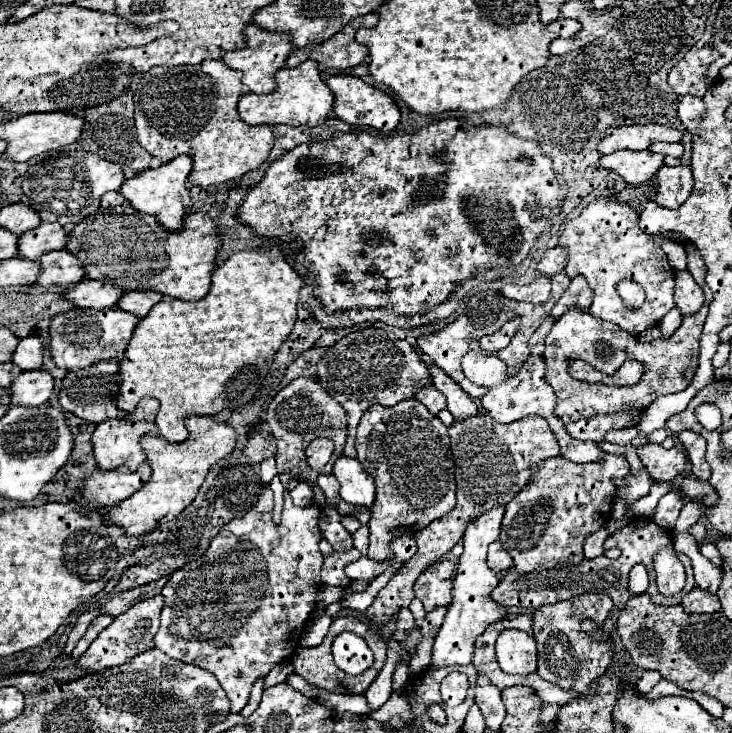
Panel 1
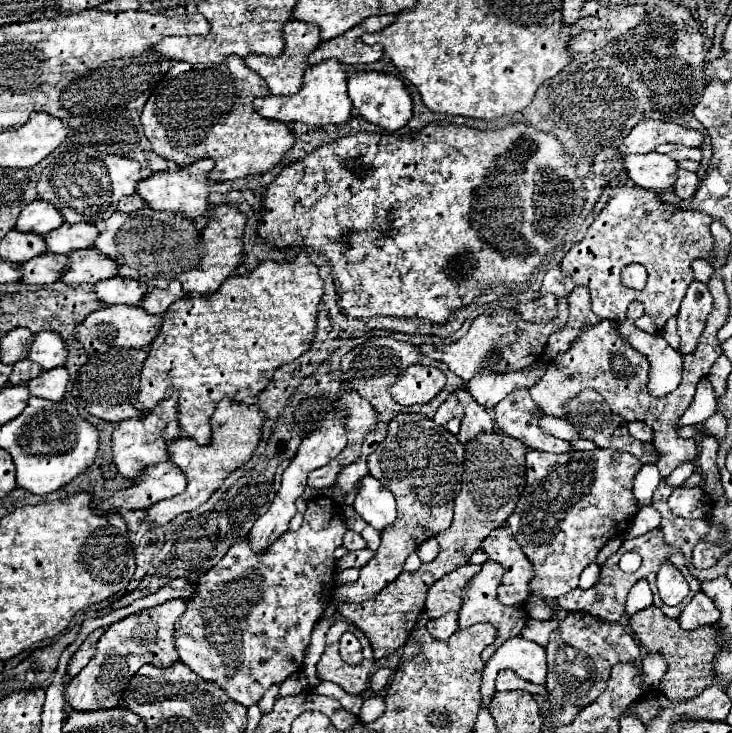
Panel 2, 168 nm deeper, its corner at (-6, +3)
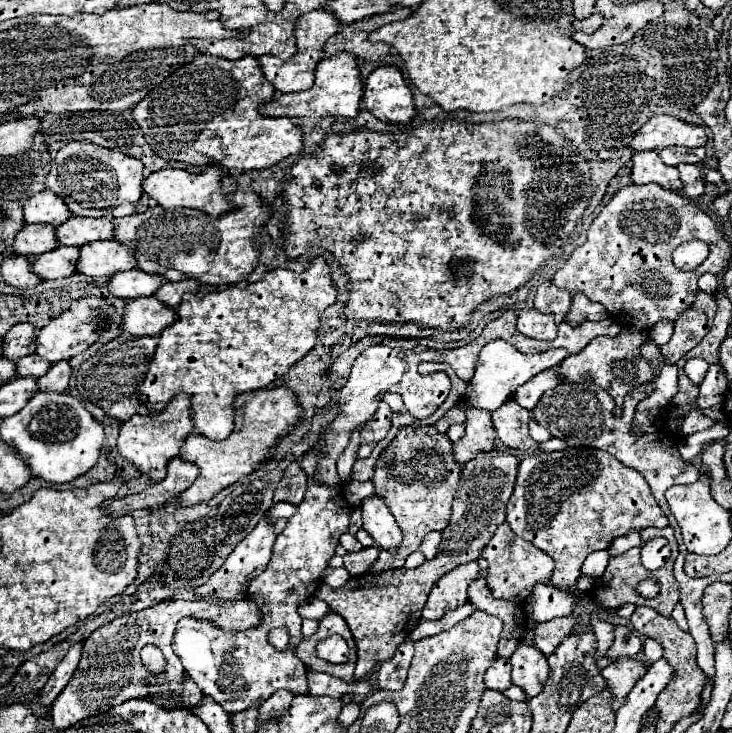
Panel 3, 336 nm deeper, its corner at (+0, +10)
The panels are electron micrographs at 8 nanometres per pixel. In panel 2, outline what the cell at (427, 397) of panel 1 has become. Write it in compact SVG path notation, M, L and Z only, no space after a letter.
M450 394L448 400L438 408L438 412L434 416L434 422L440 424L440 426L446 426L452 418L460 418L460 420L464 418L464 408L454 394Z

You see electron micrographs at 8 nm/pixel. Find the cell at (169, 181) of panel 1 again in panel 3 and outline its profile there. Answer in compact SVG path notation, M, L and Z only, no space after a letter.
M208 165L200 173L190 173L186 169L160 169L150 173L148 179L144 179L142 189L158 201L158 205L172 209L172 207L190 207L204 211L210 217L218 217L226 211L230 211L230 201L220 193L220 167Z

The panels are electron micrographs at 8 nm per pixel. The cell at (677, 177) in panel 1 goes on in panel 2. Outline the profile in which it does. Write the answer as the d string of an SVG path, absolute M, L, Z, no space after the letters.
M682 168L678 170L678 182L674 186L674 192L676 192L678 198L690 200L696 194L698 186L700 186L700 180L694 172L688 172L688 170L682 170Z

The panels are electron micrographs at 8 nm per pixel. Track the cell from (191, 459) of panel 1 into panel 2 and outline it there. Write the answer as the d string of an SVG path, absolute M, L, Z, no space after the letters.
M222 400L212 414L212 444L200 446L192 438L180 438L180 440L174 440L172 444L168 444L170 460L188 478L188 490L182 492L180 496L162 500L162 502L154 504L152 508L148 508L146 514L148 514L148 520L152 522L152 526L168 524L178 514L184 514L184 512L190 512L190 510L202 506L222 486L222 482L230 476L232 470L238 470L252 458L252 454L262 438L264 420L266 420L266 416L256 404L248 406L248 404L240 404L234 400Z

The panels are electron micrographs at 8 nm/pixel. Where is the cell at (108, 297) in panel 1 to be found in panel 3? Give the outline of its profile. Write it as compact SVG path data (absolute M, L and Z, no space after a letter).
M130 269L112 275L112 279L108 281L108 293L122 299L136 299L136 297L154 295L160 285L162 285L162 277L142 273L138 269Z

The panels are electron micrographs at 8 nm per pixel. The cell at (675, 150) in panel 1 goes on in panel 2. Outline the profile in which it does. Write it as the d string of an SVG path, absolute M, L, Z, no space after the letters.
M664 144L660 148L656 148L660 154L668 154L674 162L682 162L682 160L702 160L702 152L698 148L686 148L686 146L674 146L674 144Z

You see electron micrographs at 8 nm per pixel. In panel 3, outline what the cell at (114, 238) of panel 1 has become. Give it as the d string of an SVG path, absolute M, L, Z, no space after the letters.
M240 191L242 193L242 203L236 203L236 193L232 199L234 211L222 213L220 217L212 219L202 211L196 209L164 209L160 205L148 207L144 213L134 213L128 217L114 217L114 239L122 245L126 245L134 257L136 257L136 269L160 275L166 281L182 281L182 279L196 279L206 285L234 285L238 283L244 275L248 275L256 263L258 263L258 245L256 237L262 227L262 223L268 219L270 211L264 207L258 195L252 191Z

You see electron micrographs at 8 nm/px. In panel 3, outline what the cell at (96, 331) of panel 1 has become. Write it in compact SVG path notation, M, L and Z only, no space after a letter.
M138 297L126 301L120 329L134 337L142 337L142 335L156 337L172 321L174 321L174 311L170 307L162 305L154 297Z

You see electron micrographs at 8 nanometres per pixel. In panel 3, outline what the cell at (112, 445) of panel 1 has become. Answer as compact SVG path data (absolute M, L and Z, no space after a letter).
M176 395L172 401L164 407L164 411L154 413L154 415L134 415L132 419L124 421L120 425L120 435L118 435L118 451L120 455L134 463L148 479L160 481L160 477L166 475L166 461L170 457L176 457L182 445L182 439L190 435L194 429L192 419L190 419L190 399L186 395Z

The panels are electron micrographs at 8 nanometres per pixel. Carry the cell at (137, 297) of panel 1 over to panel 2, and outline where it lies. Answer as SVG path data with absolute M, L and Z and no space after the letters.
M172 280L166 290L150 290L150 294L140 304L144 306L146 312L164 316L164 312L170 308L170 304L174 304L176 300L182 300L182 298L186 298L184 290L180 288L180 284L176 284L176 280Z

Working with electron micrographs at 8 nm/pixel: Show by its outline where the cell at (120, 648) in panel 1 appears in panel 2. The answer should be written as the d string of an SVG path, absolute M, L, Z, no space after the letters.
M170 600L166 604L142 610L112 624L98 640L96 654L90 660L90 664L66 686L68 706L78 712L116 708L122 700L128 680L144 664L168 668L174 662L178 662L174 648L174 630L176 630L176 620L184 614L184 608L186 608L184 600Z

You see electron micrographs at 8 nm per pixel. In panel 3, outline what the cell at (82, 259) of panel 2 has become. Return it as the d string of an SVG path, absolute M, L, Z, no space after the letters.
M92 241L80 247L76 261L76 273L90 277L108 277L116 271L128 271L134 267L134 255L118 245L118 241Z

